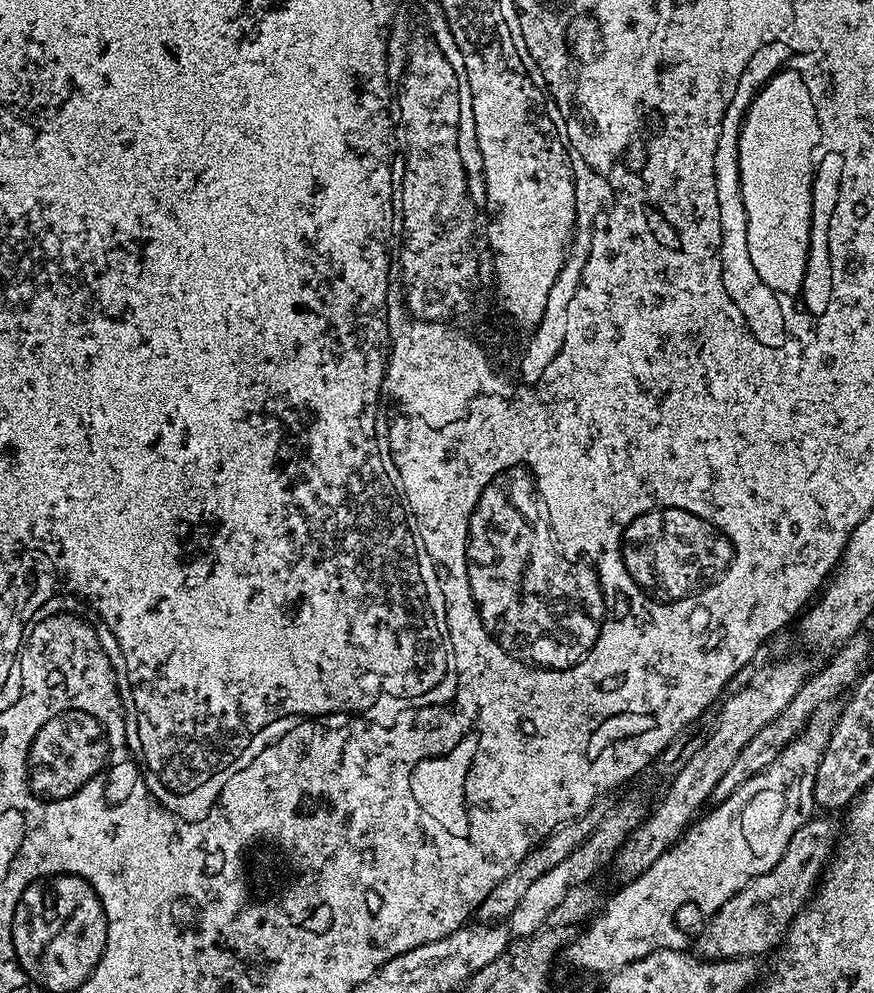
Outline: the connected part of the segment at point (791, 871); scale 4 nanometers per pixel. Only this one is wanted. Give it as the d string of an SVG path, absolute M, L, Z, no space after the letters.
M813 818L803 824L794 838L790 838L790 846L786 846L782 858L770 871L761 876L753 875L752 881L741 892L731 893L727 897L728 901L715 909L717 912L709 918L708 925L700 936L699 955L706 960L738 960L760 958L763 952L770 951L772 947L775 949L783 941L794 917L800 915L812 899L837 844L838 832L836 836L836 828L830 821Z

